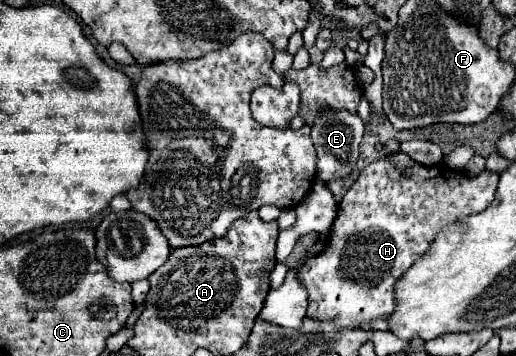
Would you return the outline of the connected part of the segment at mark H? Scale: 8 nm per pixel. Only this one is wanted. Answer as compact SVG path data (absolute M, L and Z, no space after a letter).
M388 159L370 163L338 205L338 217L322 253L298 271L308 291L306 317L330 321L338 329L372 331L372 321L388 319L396 309L396 281L426 255L446 225L484 211L494 199L498 179L494 171L466 177L446 163L442 173L440 165L396 167Z

